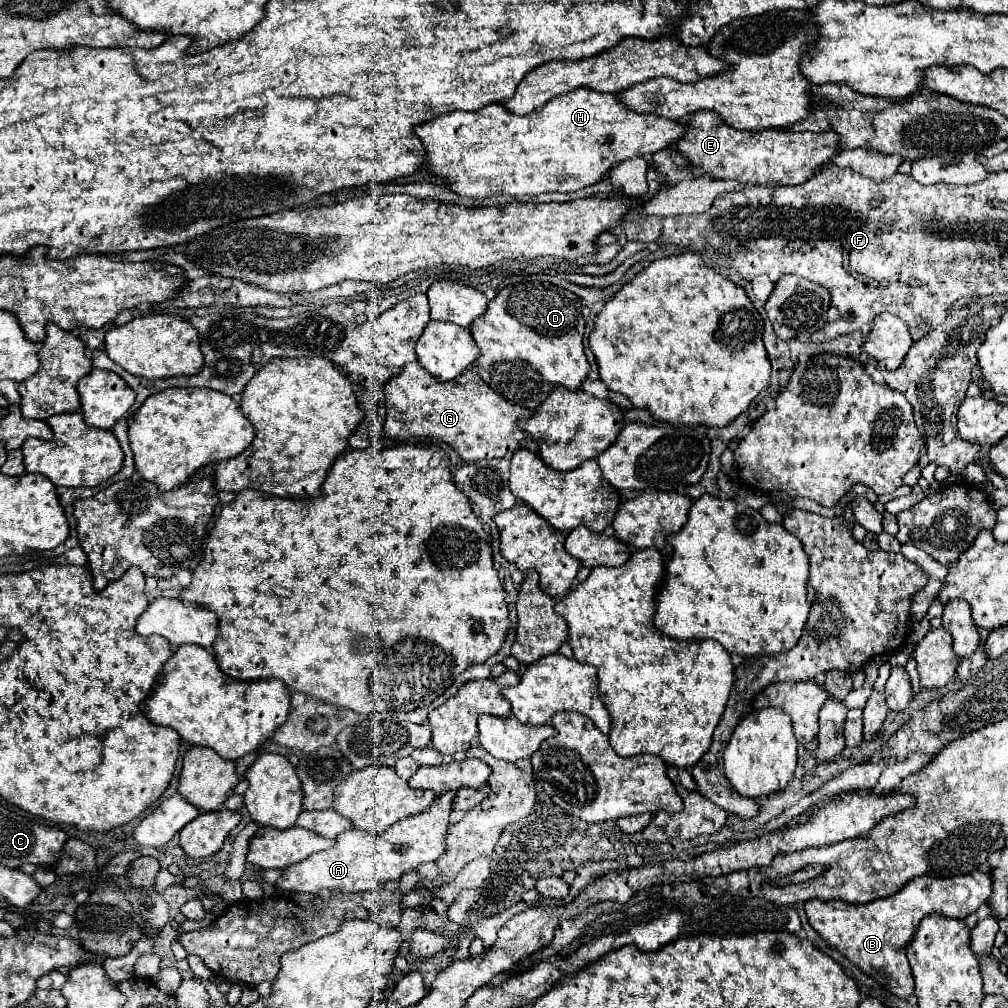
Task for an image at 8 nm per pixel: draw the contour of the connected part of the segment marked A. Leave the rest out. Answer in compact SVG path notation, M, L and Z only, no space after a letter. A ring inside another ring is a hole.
M446 791L444 795L434 799L428 811L394 823L382 835L374 835L362 829L340 833L332 849L320 851L296 865L286 867L276 881L276 889L314 895L322 893L324 889L340 893L372 891L390 881L396 881L402 873L416 871L420 863L436 861L444 853L444 835L448 829L448 815L452 811L450 805L454 795L454 791Z

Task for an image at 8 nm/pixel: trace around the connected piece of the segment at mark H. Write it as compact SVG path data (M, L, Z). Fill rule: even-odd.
M586 87L560 95L522 117L512 115L502 103L492 103L478 111L452 111L416 127L416 135L420 135L428 153L428 169L444 177L450 189L464 197L490 197L500 193L520 197L550 191L572 193L598 183L620 161L662 151L680 141L686 133L686 123L666 119L656 113L636 113L620 101L620 95L600 93Z

